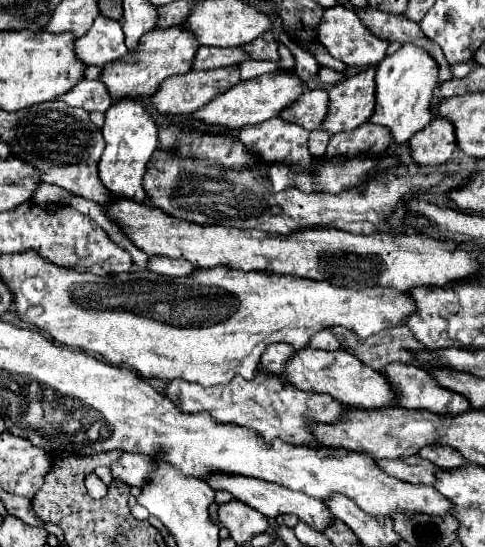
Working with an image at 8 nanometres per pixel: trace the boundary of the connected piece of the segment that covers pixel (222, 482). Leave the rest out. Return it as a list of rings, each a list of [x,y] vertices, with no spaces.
[[[209,473],[207,483],[213,491],[229,491],[237,501],[247,503],[249,507],[257,509],[259,513],[263,513],[267,517],[277,517],[281,513],[295,513],[301,521],[309,523],[317,531],[323,531],[333,521],[333,515],[329,513],[329,509],[325,507],[323,501],[317,501],[315,497],[309,497],[305,493],[293,493],[291,489],[285,489],[281,485],[273,485],[269,481],[243,477],[243,475],[233,475],[233,473]]]

